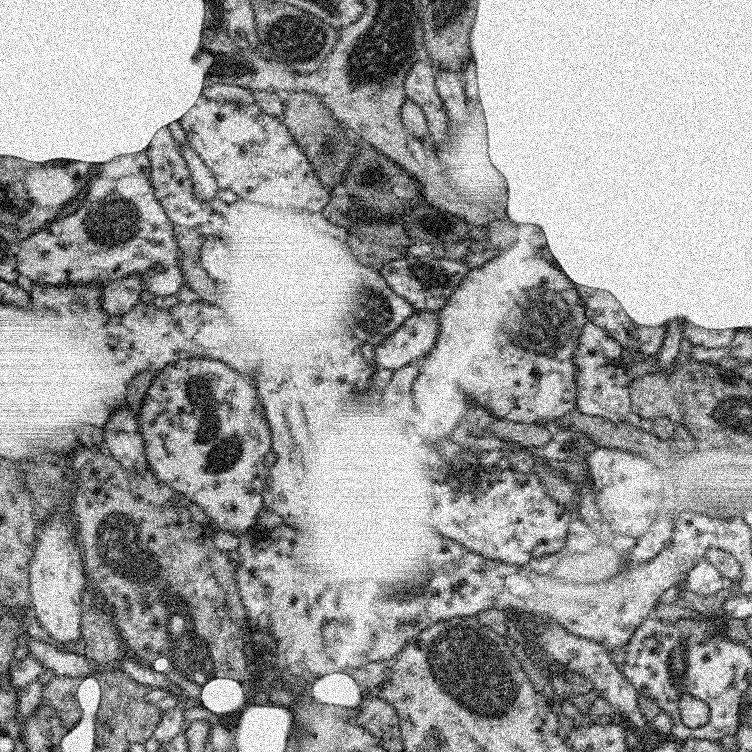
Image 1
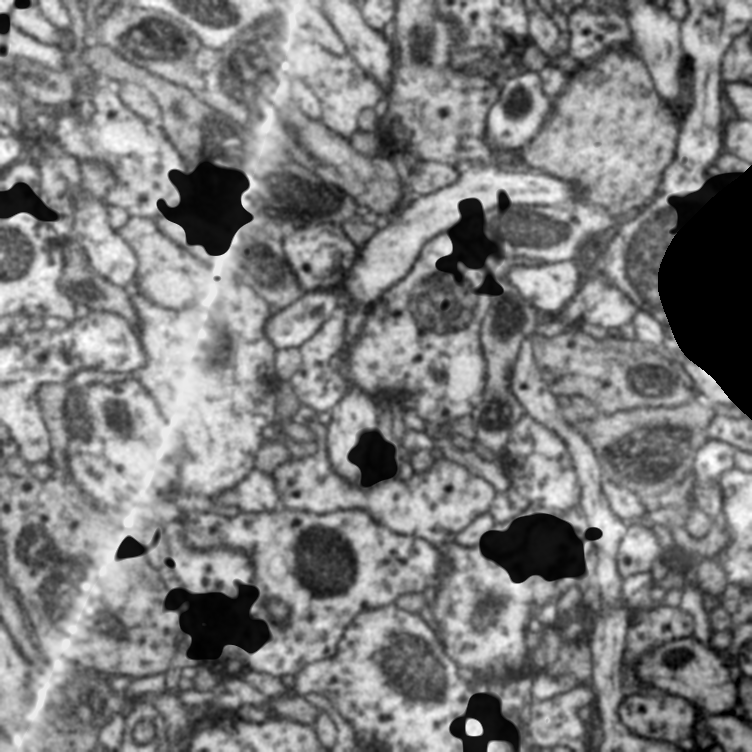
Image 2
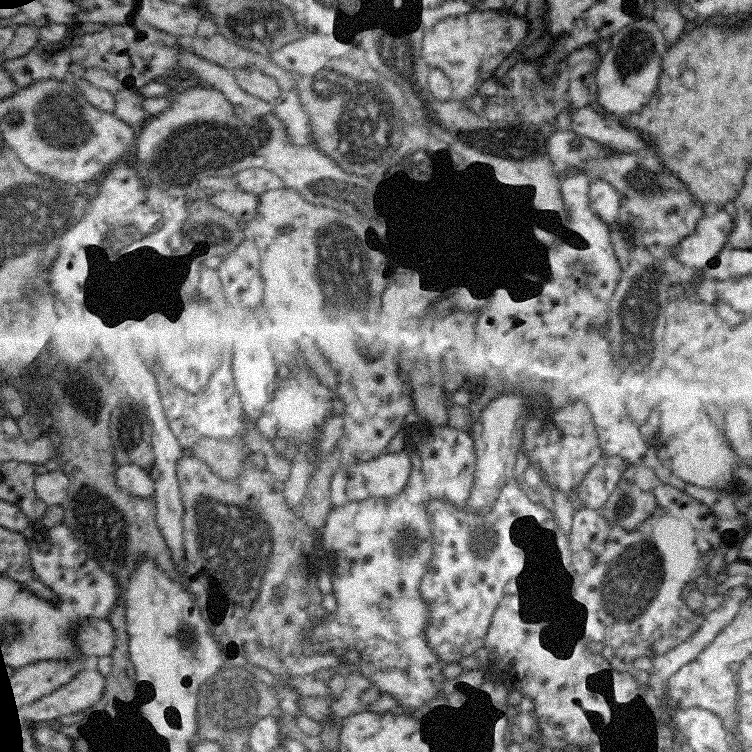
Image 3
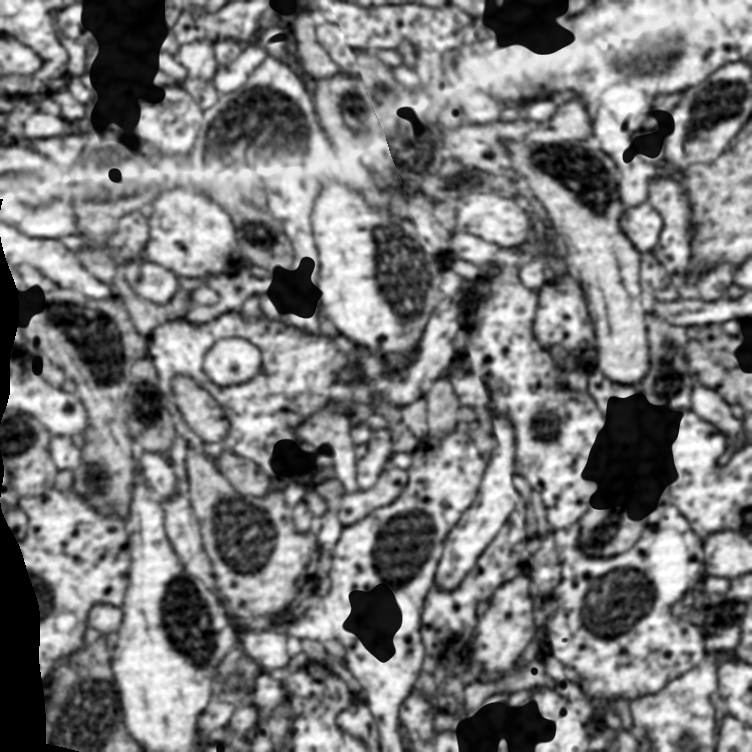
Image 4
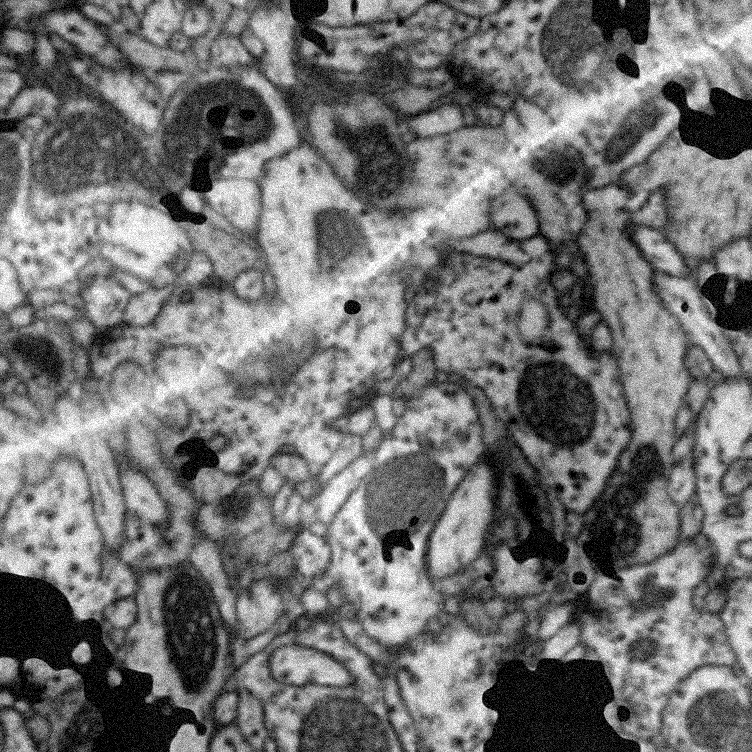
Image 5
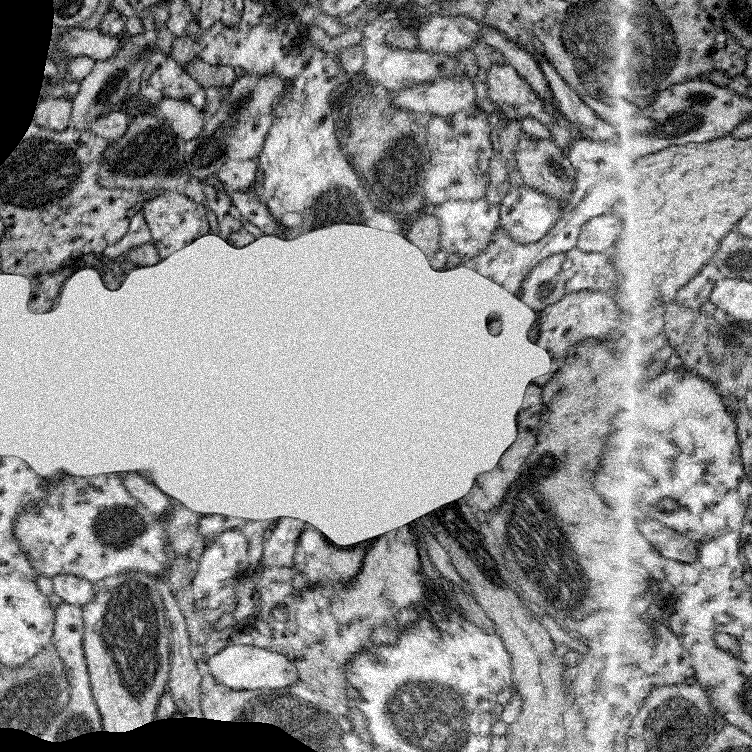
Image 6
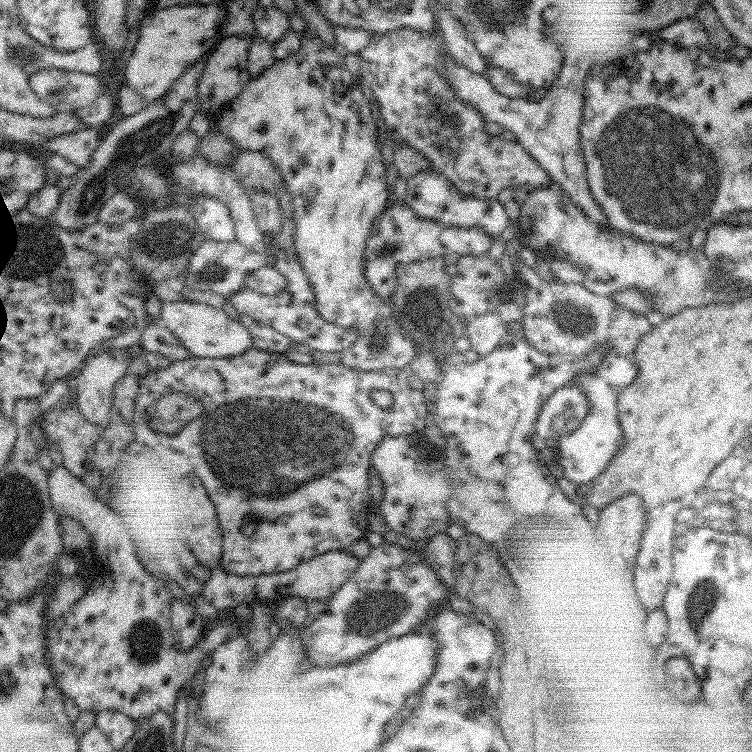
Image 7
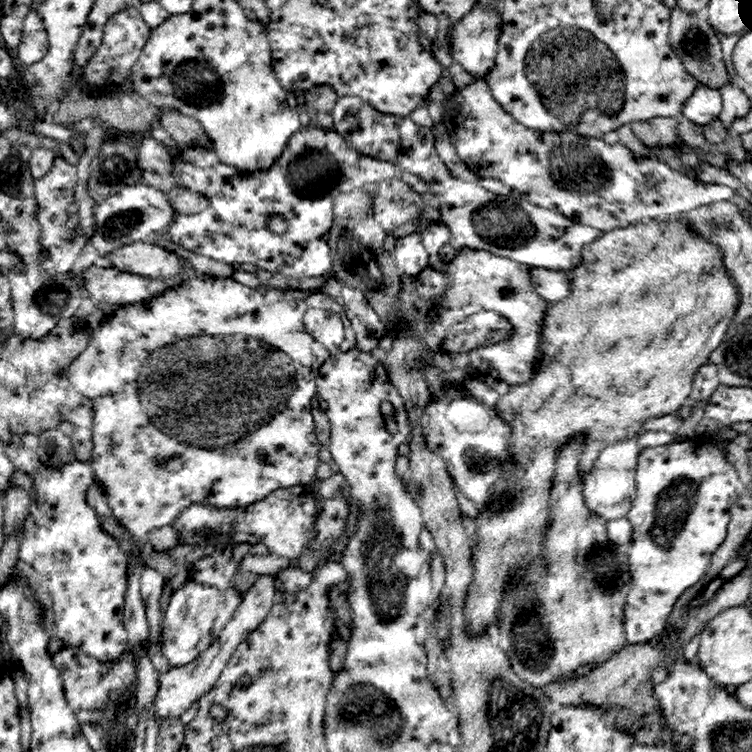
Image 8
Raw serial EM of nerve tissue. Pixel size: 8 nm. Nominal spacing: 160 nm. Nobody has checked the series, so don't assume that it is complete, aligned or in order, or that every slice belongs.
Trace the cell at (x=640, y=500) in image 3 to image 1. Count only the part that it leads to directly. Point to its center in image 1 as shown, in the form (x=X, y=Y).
(x=603, y=562)

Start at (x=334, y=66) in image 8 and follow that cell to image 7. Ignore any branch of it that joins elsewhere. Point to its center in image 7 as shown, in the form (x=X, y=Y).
(x=402, y=73)

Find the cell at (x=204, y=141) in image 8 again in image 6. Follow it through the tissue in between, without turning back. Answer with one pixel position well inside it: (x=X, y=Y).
(x=209, y=77)

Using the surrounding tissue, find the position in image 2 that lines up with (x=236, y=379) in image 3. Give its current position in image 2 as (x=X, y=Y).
(x=74, y=426)

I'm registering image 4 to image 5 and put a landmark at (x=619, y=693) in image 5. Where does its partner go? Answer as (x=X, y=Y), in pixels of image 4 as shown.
(x=589, y=713)

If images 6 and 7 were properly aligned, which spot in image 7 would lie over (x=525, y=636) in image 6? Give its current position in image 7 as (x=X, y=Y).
(x=529, y=733)

